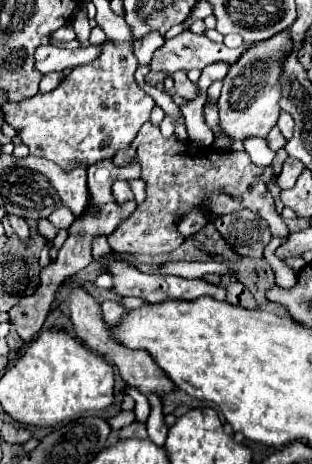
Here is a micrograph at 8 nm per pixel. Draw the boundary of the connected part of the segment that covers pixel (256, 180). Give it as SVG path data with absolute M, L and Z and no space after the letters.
M146 122L132 148L122 150L114 156L116 166L126 166L126 162L140 162L140 178L146 182L146 200L116 226L108 236L110 248L120 254L164 254L172 252L182 244L182 234L178 234L176 224L184 214L202 206L210 214L224 216L242 208L252 210L270 224L274 236L288 238L288 228L274 208L274 200L266 188L272 178L272 168L260 168L252 164L246 152L220 152L216 148L198 148L176 136L164 138L160 126Z

